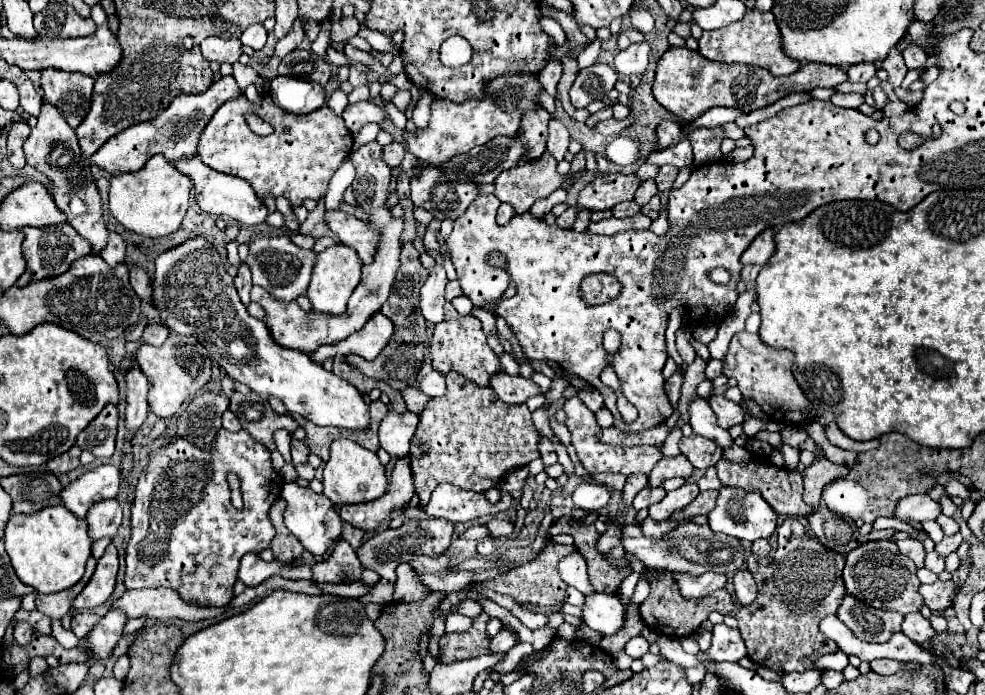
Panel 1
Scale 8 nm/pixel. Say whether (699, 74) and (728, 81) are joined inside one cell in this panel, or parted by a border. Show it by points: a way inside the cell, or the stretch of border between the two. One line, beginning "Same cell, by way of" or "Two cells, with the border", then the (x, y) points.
Same cell, by way of (728, 80)

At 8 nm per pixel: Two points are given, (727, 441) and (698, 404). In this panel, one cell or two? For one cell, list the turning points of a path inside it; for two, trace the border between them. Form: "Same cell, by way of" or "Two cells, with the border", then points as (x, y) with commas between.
Same cell, by way of (720, 434)

